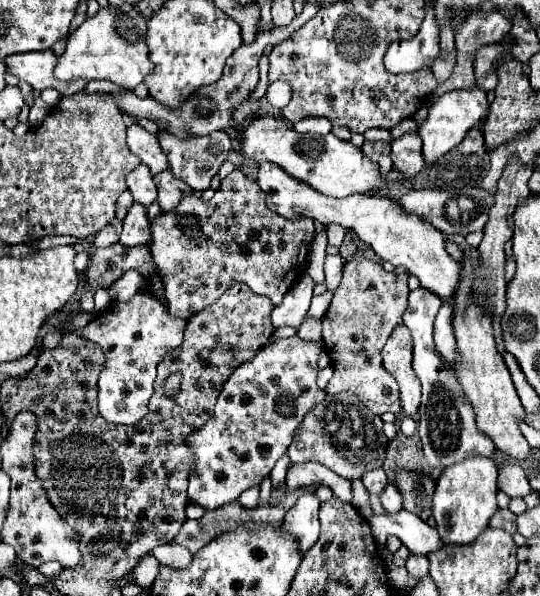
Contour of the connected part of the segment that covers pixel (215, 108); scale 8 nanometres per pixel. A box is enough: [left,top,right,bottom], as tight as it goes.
[113,25,297,139]

